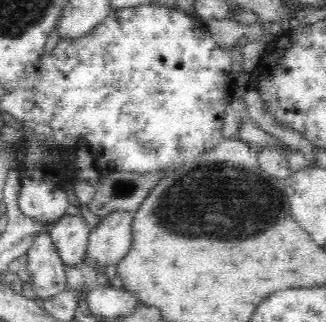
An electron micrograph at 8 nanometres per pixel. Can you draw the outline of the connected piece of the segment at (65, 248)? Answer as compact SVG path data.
M65 214L58 217L51 222L49 233L64 264L80 266L85 258L91 233L82 215Z

